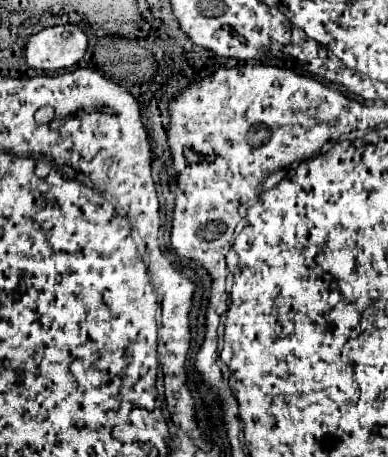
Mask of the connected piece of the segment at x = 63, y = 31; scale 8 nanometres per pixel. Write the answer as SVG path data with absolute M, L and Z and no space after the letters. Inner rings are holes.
M52 26L32 34L24 56L32 70L54 72L82 60L86 52L86 34L76 26Z

